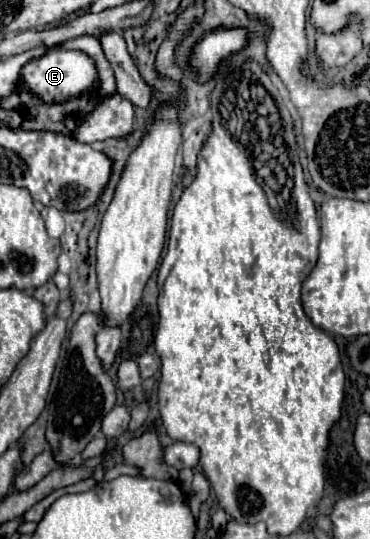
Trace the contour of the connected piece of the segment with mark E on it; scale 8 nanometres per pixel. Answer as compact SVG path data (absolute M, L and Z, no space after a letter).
M50 47L44 51L44 55L34 57L22 65L22 69L18 73L18 83L24 83L28 87L28 91L44 103L64 103L74 97L96 91L100 85L100 79L98 79L96 63L84 51Z

